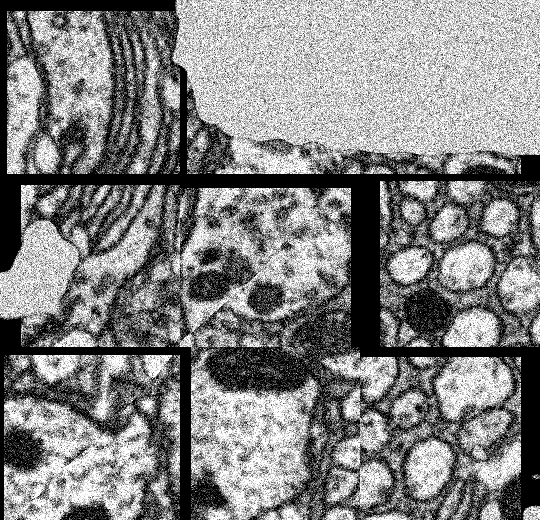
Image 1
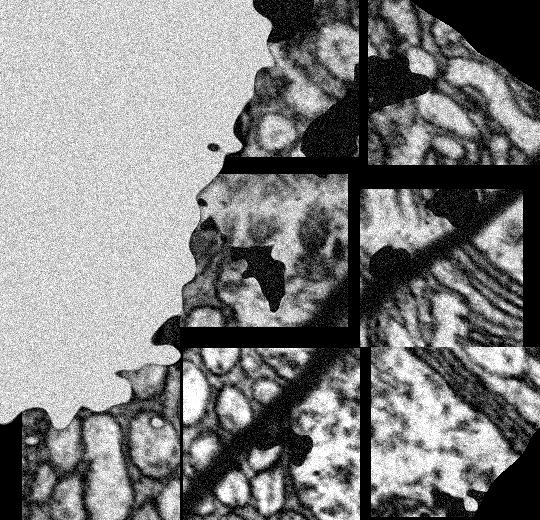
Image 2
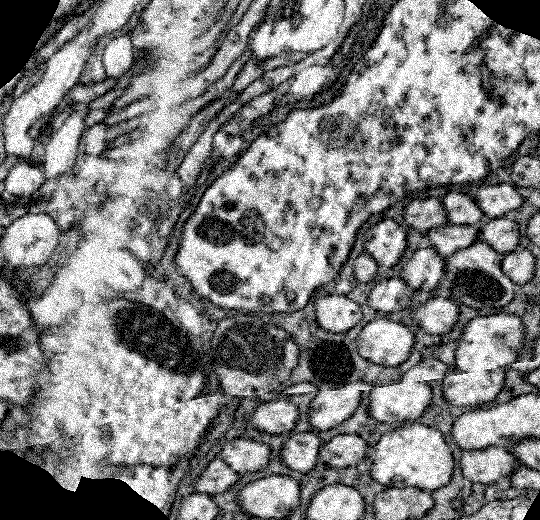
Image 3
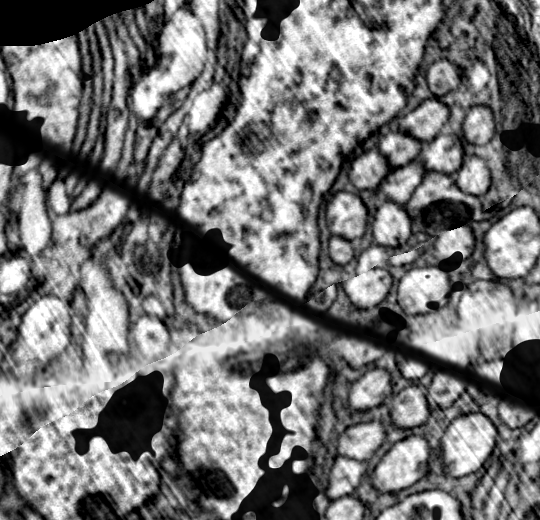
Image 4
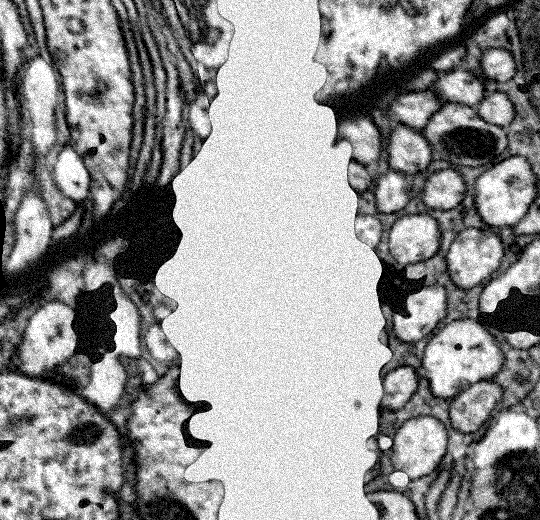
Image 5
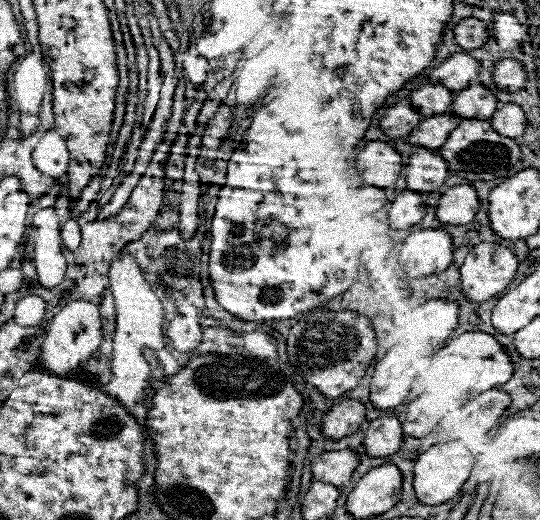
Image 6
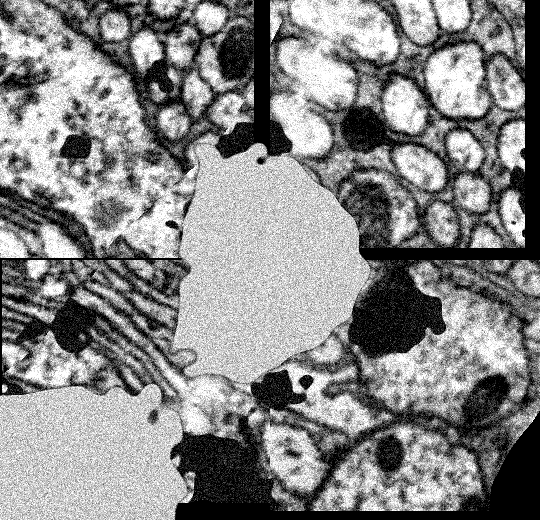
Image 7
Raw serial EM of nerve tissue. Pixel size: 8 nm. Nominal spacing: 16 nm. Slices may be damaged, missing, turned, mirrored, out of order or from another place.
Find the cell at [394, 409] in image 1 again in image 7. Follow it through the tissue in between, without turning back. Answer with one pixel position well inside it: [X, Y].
[463, 148]

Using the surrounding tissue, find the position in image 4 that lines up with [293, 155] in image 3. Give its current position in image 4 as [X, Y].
[225, 183]

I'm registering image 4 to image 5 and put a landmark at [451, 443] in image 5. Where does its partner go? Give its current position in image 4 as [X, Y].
[498, 439]

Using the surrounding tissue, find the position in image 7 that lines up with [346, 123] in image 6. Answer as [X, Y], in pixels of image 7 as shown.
[159, 170]

